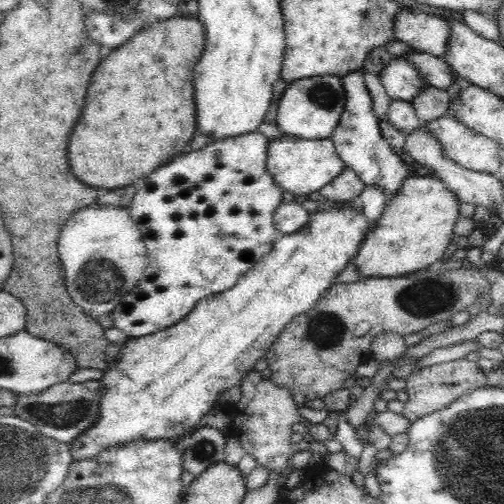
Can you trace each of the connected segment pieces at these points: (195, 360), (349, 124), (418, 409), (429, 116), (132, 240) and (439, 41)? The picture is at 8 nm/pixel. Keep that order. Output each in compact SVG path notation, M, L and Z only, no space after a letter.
M348 205L309 214L308 223L301 230L279 235L272 244L272 250L232 288L220 293L221 296L216 293L216 296L200 300L188 316L165 330L129 338L122 346L122 357L108 363L100 378L104 383L104 394L99 402L98 420L72 440L72 462L91 459L105 448L119 447L132 441L168 439L178 440L180 445L194 432L194 426L200 419L213 409L218 395L227 388L239 386L243 376L254 371L256 362L266 359L270 345L283 332L284 326L314 308L320 296L331 288L336 277L359 251L369 228L365 214Z
M358 69L344 75L341 79L346 102L339 124L331 136L336 152L344 161L344 166L351 168L364 182L364 186L376 185L390 198L399 191L404 180L408 178L408 165L400 159L400 155L392 150L388 141L381 135L379 120L373 111L373 100L368 88L365 87L362 71Z
M466 359L444 362L430 368L418 369L418 372L412 373L412 376L406 380L408 400L404 402L403 415L410 422L450 406L452 402L459 399L465 392L488 387L488 379L480 371L478 362L470 362Z
M428 86L414 97L410 104L422 124L436 120L444 114L448 115L451 98L445 90Z
M98 204L98 208L90 206L84 210L78 210L76 214L69 216L66 224L62 226L57 251L67 292L77 307L97 322L109 313L112 315L114 308L122 302L122 298L128 292L132 292L139 283L140 276L146 268L146 248L144 244L138 244L140 240L142 236L138 228L128 220L128 214L122 208L113 205Z
M408 8L394 18L394 40L409 44L414 50L444 58L448 36L450 25L437 15Z

